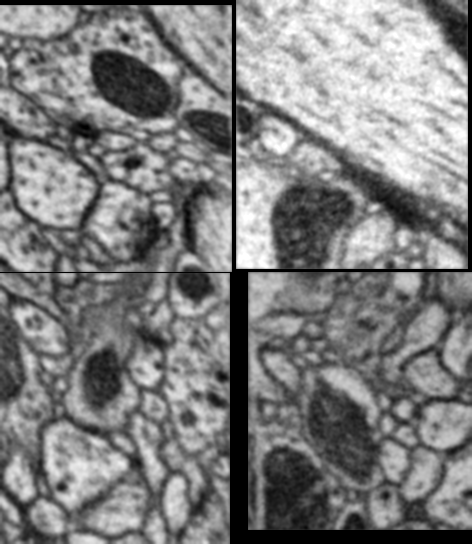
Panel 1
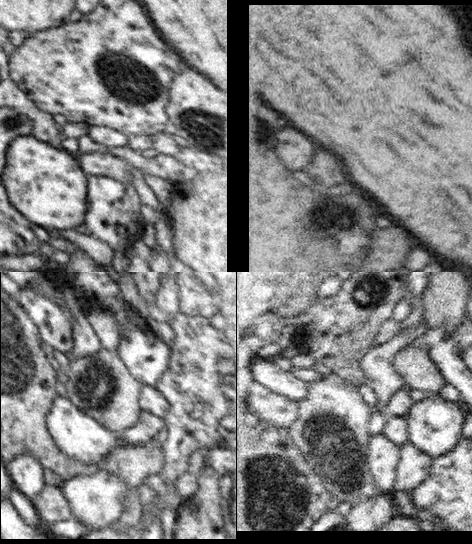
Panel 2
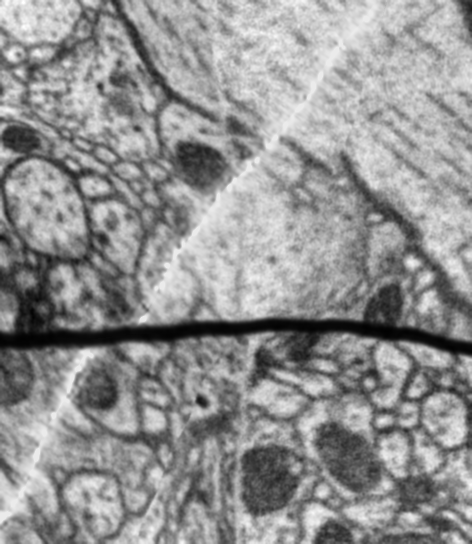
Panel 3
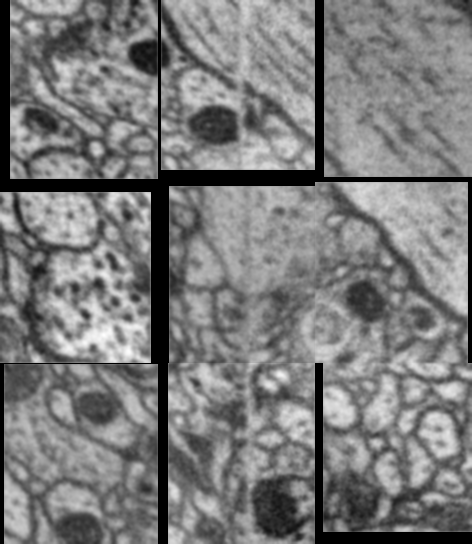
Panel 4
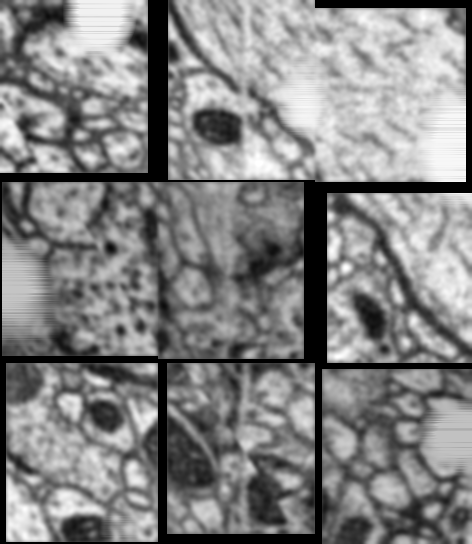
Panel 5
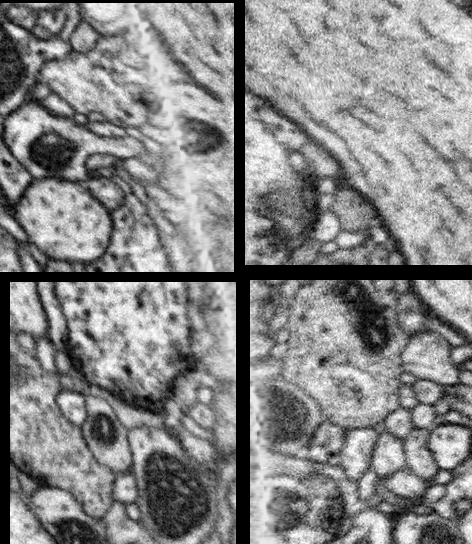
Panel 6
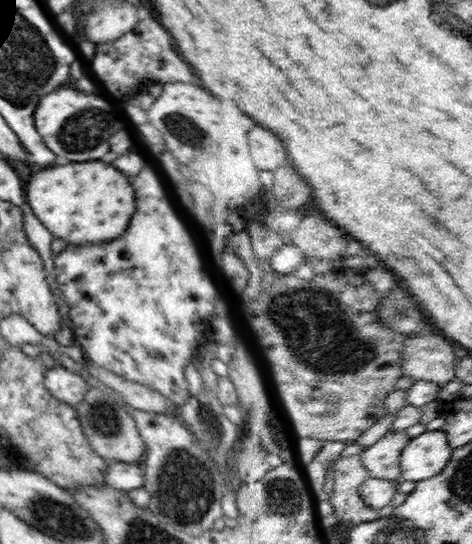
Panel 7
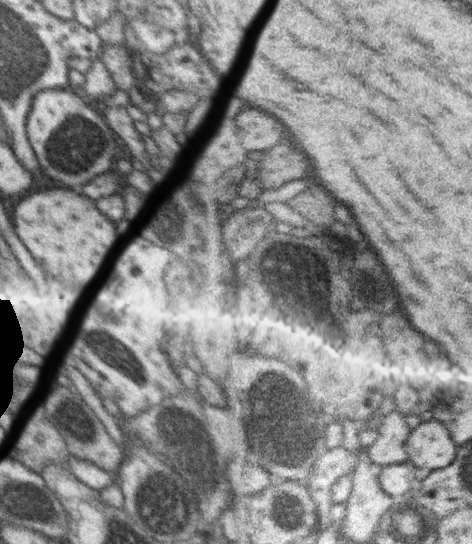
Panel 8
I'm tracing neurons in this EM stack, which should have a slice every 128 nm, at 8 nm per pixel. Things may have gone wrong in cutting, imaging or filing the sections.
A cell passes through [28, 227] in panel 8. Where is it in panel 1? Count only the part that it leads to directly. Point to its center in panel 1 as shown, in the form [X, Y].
[49, 186]

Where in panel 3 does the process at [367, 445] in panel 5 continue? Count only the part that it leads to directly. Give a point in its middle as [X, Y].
[396, 371]

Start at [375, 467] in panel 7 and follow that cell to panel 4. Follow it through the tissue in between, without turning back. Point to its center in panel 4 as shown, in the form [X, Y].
[423, 465]

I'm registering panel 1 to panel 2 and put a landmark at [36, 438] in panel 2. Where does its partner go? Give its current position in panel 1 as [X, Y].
[33, 455]

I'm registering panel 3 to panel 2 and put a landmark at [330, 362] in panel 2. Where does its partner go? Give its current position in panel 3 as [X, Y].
[341, 354]

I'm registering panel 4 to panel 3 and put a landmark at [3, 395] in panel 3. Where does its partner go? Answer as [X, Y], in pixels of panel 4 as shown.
[10, 394]

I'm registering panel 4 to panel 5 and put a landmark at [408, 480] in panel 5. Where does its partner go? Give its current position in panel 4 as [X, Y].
[406, 464]

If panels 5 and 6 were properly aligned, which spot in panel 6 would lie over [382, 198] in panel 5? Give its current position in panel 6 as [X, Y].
[383, 180]

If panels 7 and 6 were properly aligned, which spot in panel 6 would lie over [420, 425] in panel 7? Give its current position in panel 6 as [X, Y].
[440, 416]

